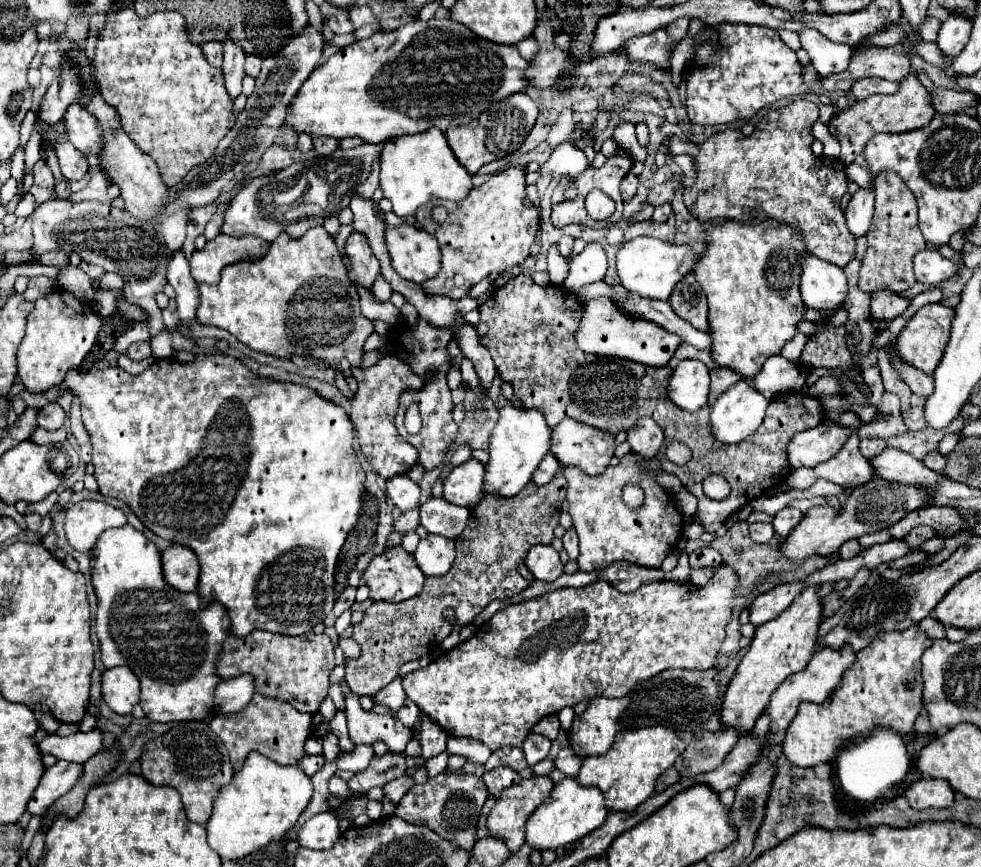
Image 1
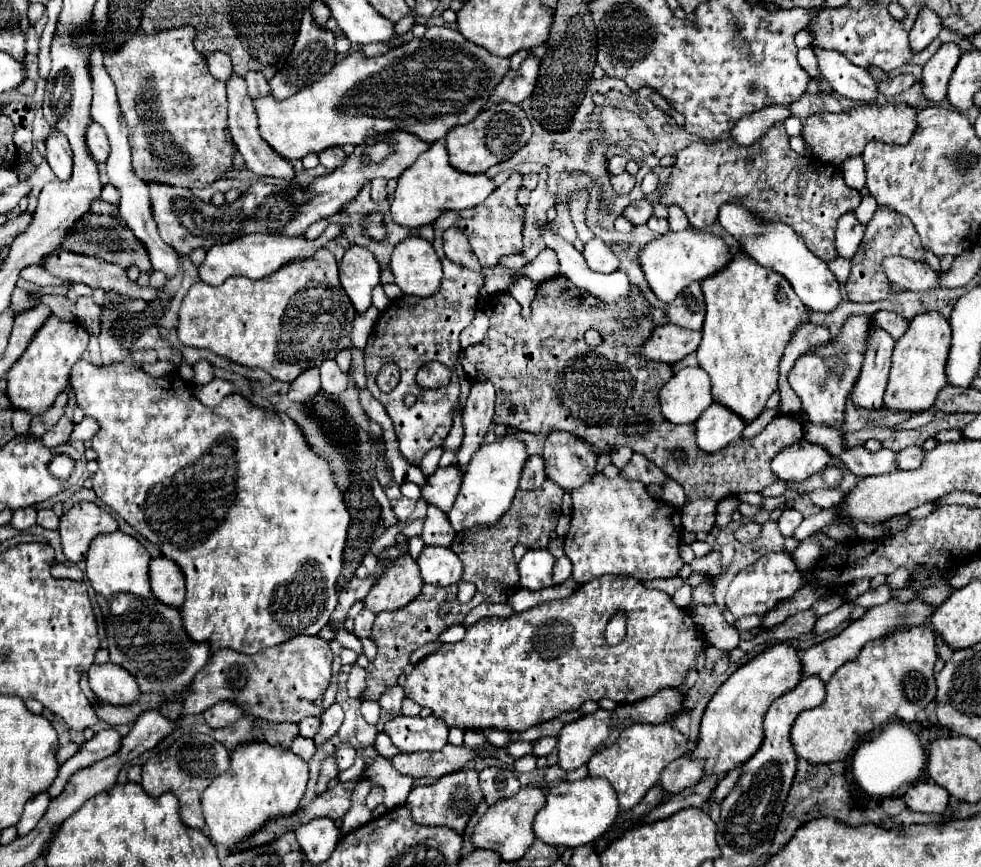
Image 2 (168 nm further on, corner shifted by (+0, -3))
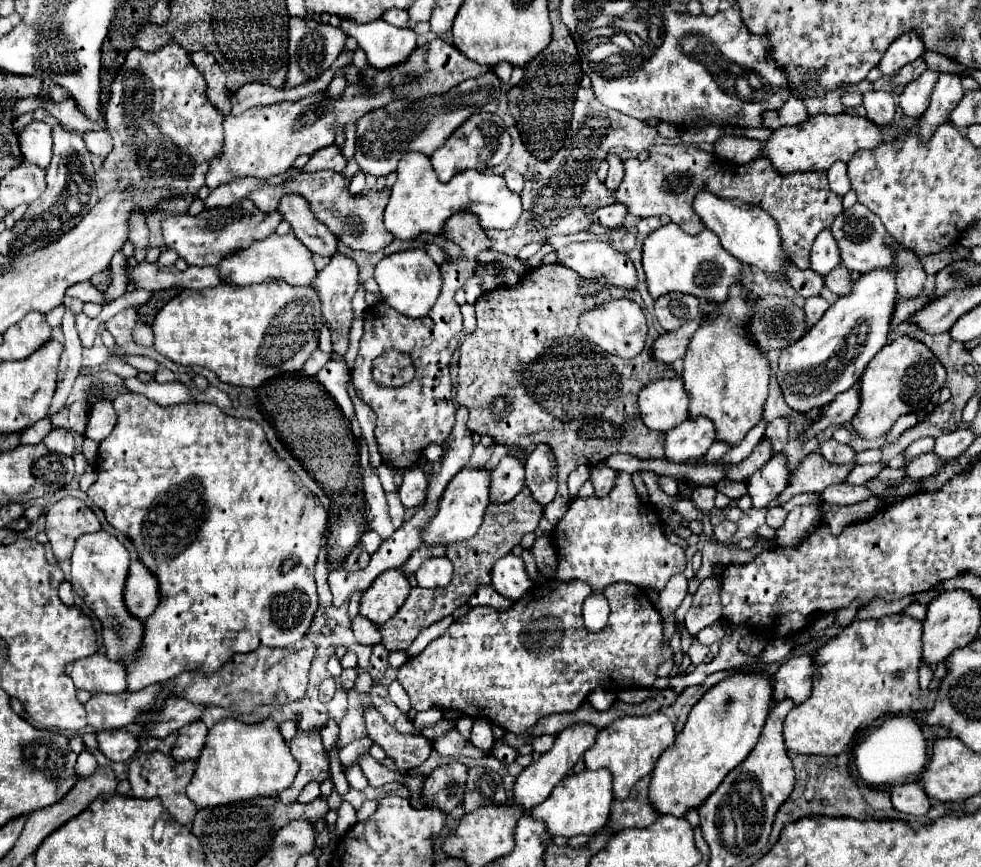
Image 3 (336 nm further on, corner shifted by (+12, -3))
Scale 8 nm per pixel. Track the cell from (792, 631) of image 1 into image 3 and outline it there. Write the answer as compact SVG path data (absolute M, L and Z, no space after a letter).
M736 672L716 686L712 686L692 708L684 730L676 736L676 742L672 748L668 748L656 762L656 768L652 772L650 782L650 800L654 802L654 808L660 814L672 814L672 816L684 816L690 808L696 808L702 798L712 794L716 786L724 780L728 770L734 770L750 752L752 746L756 746L758 736L762 732L764 720L772 708L772 678L766 672Z

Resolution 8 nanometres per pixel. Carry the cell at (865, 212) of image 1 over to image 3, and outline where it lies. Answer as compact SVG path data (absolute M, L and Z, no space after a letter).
M824 228L812 246L810 256L810 268L822 276L826 276L830 270L834 270L840 264L840 248L836 238L832 236L830 228Z

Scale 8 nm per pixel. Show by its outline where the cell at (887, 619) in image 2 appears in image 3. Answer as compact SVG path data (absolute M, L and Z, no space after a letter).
M800 654L786 660L780 670L772 676L774 682L774 700L792 698L802 704L812 690L812 676L814 676L814 654Z

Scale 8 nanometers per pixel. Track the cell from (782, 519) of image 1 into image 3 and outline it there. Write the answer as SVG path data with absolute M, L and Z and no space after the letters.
M768 508L768 512L766 512L766 524L770 526L770 528L782 528L784 526L784 520L786 520L786 510L784 508Z

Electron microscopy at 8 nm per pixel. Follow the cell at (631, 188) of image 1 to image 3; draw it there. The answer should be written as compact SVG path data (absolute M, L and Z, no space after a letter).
M608 154L608 164L610 164L610 170L608 170L608 178L604 184L608 186L608 190L616 190L624 178L624 166L616 154Z

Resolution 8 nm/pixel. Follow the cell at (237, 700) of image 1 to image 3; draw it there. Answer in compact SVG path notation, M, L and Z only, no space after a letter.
M202 720L198 722L190 722L188 726L180 728L178 732L178 742L172 750L172 756L176 756L176 760L184 760L184 758L198 758L204 744L206 744L206 736L208 736L208 728Z

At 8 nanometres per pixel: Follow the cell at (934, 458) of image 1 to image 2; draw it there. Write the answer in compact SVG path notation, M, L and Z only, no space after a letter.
M910 446L906 448L904 452L898 454L896 458L896 464L900 466L900 470L916 470L920 464L922 464L922 458L924 458L924 450L918 448L918 446Z

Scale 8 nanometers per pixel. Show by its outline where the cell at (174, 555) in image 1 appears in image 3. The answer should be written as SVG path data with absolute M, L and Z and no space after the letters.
M140 560L130 564L128 582L124 590L124 602L136 618L148 618L160 604L160 590L158 580Z

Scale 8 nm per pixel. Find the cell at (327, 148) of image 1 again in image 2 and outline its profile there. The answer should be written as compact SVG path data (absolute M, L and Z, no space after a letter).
M340 146L320 152L320 164L328 170L336 170L336 166L342 166L344 158L346 158L346 152Z

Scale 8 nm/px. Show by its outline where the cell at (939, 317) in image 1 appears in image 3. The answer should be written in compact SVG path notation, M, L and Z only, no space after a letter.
M910 336L896 338L872 358L862 374L862 406L852 420L852 428L858 432L858 436L868 440L882 436L900 416L924 412L930 404L932 394L940 392L940 388L944 386L944 378L946 370L942 362L932 354L926 344Z

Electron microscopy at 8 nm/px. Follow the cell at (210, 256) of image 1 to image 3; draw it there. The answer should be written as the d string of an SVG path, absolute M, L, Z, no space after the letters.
M288 232L284 236L270 234L268 238L258 240L258 242L254 242L252 246L248 246L244 250L236 250L234 254L224 256L216 264L216 270L218 270L218 274L224 282L238 284L238 286L258 284L258 282L264 282L268 278L282 278L288 284L302 286L302 284L310 284L316 278L312 252L292 232Z

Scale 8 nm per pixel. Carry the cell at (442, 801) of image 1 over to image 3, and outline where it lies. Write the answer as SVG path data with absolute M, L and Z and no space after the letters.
M448 762L436 768L430 776L426 776L422 784L422 798L426 800L424 808L452 812L462 804L466 792L466 776L468 768L460 762Z

